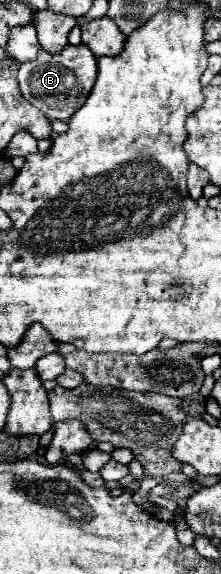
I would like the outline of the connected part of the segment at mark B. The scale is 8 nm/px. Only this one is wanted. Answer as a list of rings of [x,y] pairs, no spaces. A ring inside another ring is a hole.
[[[84,43],[66,45],[60,53],[48,53],[40,47],[34,61],[18,67],[18,83],[24,99],[40,109],[50,121],[68,121],[86,103],[96,83],[96,57]]]

